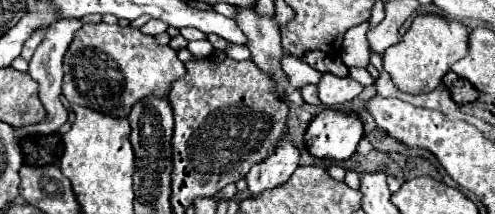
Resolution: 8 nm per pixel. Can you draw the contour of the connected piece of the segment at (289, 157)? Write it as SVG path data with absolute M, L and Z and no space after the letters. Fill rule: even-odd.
M284 132L282 138L278 140L278 146L274 148L274 154L270 154L266 162L252 166L250 172L246 174L248 190L252 192L252 196L256 196L262 190L270 190L278 184L284 184L298 168L298 162L300 162L300 152L290 140L290 134Z

